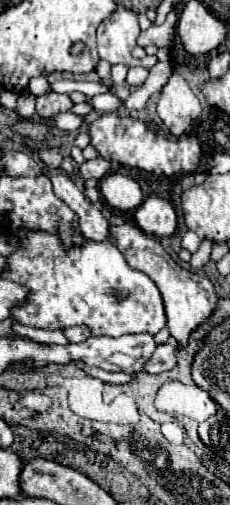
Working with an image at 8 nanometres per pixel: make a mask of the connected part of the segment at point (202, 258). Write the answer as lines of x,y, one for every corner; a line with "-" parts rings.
204,239
202,245
198,247
198,251
192,255
190,267
192,267
192,269
202,269
202,267
210,261
210,251
212,251
212,243
207,239

